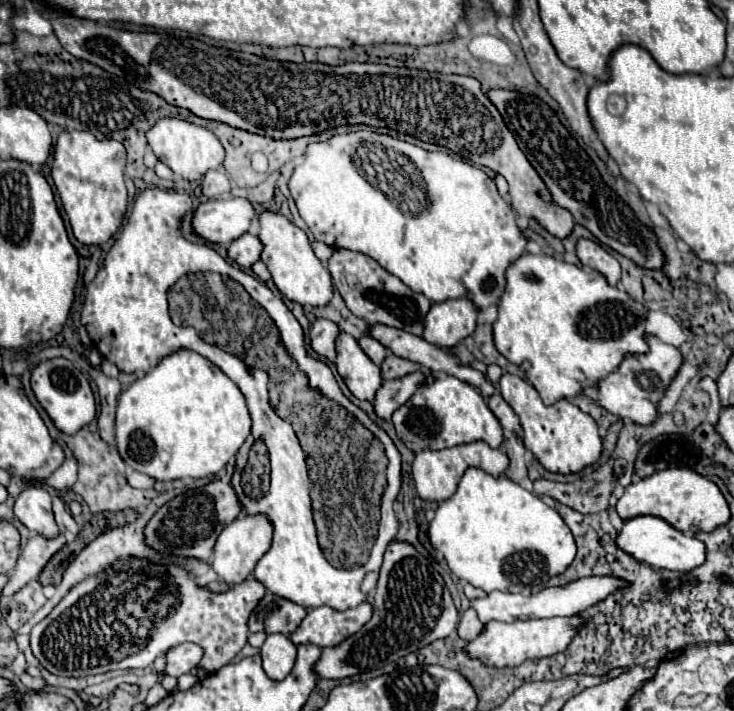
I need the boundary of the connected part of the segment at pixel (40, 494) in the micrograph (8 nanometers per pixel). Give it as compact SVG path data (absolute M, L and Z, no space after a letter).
M27 487L15 499L13 505L15 517L33 533L39 535L57 535L57 523L51 511L51 495L43 487Z

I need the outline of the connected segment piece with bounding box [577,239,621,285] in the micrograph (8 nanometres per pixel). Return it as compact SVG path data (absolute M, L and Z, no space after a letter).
M579 239L577 241L577 257L581 259L583 265L603 273L609 281L609 285L617 285L621 277L621 267L615 257L611 257L599 243L591 239Z

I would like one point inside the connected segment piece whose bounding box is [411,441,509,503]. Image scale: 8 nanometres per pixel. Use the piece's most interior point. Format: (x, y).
(435, 473)

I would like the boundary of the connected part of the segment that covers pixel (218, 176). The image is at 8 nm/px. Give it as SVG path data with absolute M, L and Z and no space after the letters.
M221 169L207 171L201 183L201 191L207 199L221 199L229 193L229 179Z

